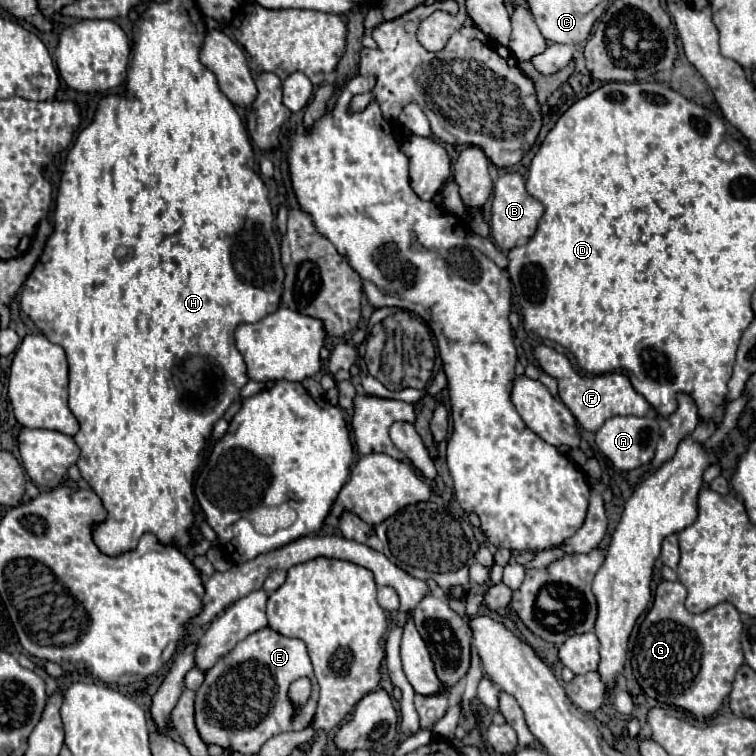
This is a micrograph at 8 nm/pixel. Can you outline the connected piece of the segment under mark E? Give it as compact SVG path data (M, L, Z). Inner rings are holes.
M264 627L246 639L242 639L228 655L224 655L210 671L206 671L206 679L196 691L196 729L206 745L220 745L222 749L230 749L244 753L244 755L258 755L260 747L274 735L280 735L284 731L302 731L312 723L314 711L318 701L318 683L312 671L310 657L306 653L306 645L302 639L284 637L276 633L270 627ZM308 677L312 681L312 695L308 703L304 705L302 713L298 717L292 717L292 703L288 701L288 687L292 681Z

